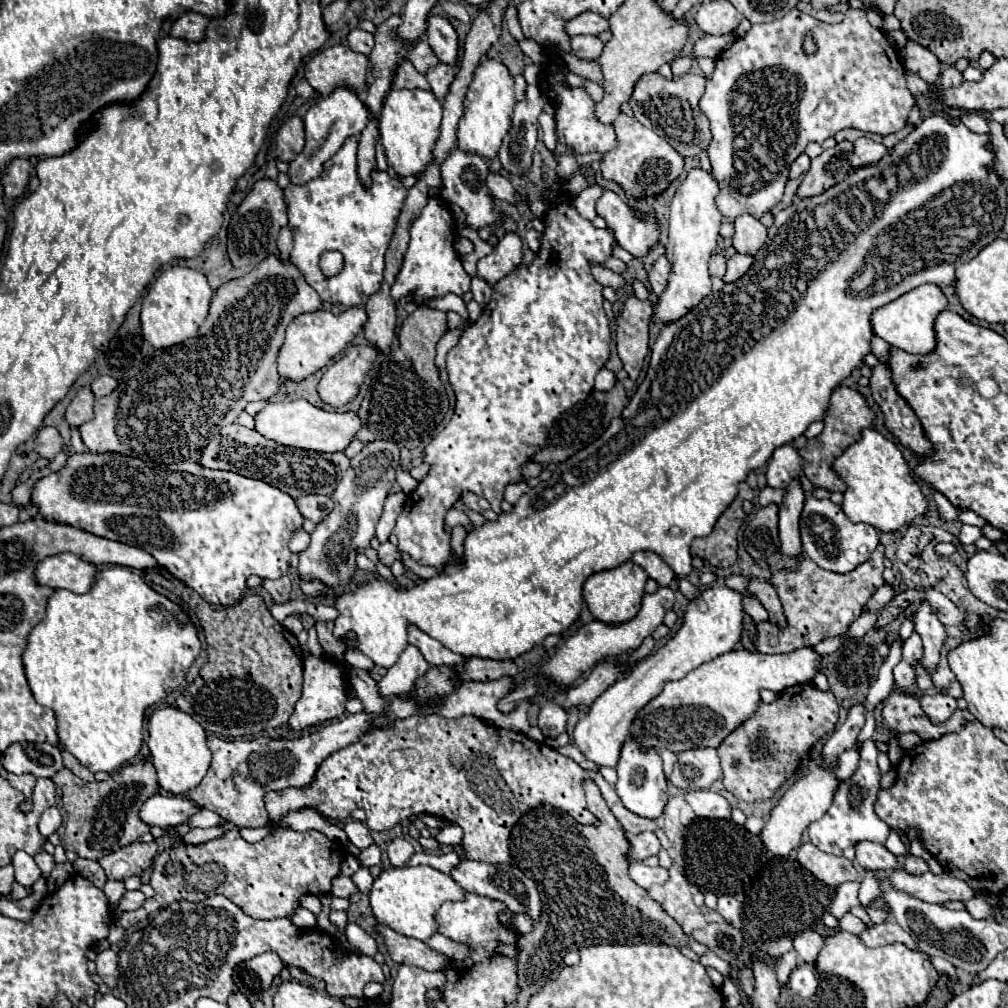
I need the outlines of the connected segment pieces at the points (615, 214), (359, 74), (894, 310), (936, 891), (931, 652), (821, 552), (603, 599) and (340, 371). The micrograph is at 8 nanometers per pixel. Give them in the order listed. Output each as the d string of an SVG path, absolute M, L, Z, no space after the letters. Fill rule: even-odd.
M605 191L597 205L597 215L607 221L607 229L613 231L615 241L635 257L647 255L657 245L659 231L653 217L637 217L613 191Z
M345 45L323 47L305 63L307 83L323 97L329 95L341 83L363 87L367 81L367 71L369 71L367 55L355 53Z
M931 283L919 285L909 293L901 295L899 299L873 311L871 327L873 327L873 333L883 341L887 341L891 347L903 349L907 353L929 353L935 347L933 321L945 307L947 307L947 299L937 285L931 285Z
M895 869L889 873L889 883L893 883L897 891L905 891L907 895L927 903L967 901L975 895L975 891L965 881L959 881L949 873L943 877L937 877L931 871L923 875L909 875L903 869Z
M927 603L919 605L913 623L915 623L915 633L919 633L923 641L923 657L919 659L919 663L931 675L939 665L939 651L947 637L945 627L939 623L939 619L935 617L933 609ZM925 663L929 663L929 667Z
M805 499L801 513L801 543L809 559L813 559L821 569L847 573L869 559L869 555L879 545L879 533L867 523L851 523L839 505L829 499Z
M627 561L625 565L611 569L611 571L601 571L591 575L585 585L583 585L583 599L591 611L591 615L601 621L601 623L625 623L629 619L633 619L641 607L641 599L643 599L643 587L647 583L647 575L641 567L633 565L631 561Z
M349 347L339 361L325 369L317 387L319 397L333 409L347 405L359 393L377 355L375 347Z

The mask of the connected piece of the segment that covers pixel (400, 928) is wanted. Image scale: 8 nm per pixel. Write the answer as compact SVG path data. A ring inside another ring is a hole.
M417 865L417 867L383 869L371 887L369 899L377 921L385 923L387 927L405 937L429 939L437 931L437 925L433 921L435 911L445 901L459 901L463 899L463 895L465 895L463 889L451 879L451 875L437 871L429 865Z

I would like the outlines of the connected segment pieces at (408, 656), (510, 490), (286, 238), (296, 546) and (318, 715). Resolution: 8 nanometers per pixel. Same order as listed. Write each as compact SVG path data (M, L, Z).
M409 645L397 659L397 663L393 667L387 669L387 673L383 675L383 679L377 683L379 685L379 695L387 697L387 695L403 695L409 693L413 683L417 679L421 679L421 675L425 675L425 671L429 669L427 661L423 659L423 655L419 653L417 647Z
M519 481L519 483L509 483L507 485L507 489L505 489L505 501L509 501L511 505L523 495L523 493L527 493L529 491L529 485L527 483L523 483L523 481Z
M283 229L283 231L279 233L279 239L277 239L277 257L279 257L283 263L287 263L287 257L289 257L289 253L291 253L291 249L293 249L291 231L289 231L289 229Z
M297 529L297 531L293 533L293 539L289 541L289 549L291 549L293 553L301 553L307 545L309 545L309 533L307 533L305 529Z
M309 657L305 661L303 695L295 705L295 711L289 719L289 727L291 729L305 729L309 725L341 717L345 713L345 701L347 701L347 681L343 679L343 673L339 671L339 667L329 659Z

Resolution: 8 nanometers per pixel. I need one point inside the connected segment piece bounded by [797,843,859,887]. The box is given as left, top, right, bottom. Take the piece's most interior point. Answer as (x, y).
(833, 871)

